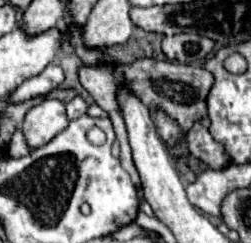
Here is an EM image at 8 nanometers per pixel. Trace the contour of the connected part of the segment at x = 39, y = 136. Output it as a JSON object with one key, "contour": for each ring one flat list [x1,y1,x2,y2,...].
{"contour":[[43,100,27,112,21,130,29,150,35,150,65,130,67,124,69,120,65,114,65,104,59,100]]}

